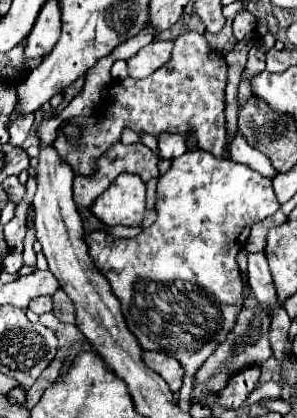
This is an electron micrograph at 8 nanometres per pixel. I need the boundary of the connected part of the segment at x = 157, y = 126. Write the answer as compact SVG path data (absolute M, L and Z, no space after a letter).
M190 31L180 35L174 41L172 57L158 71L144 79L126 77L124 81L114 81L110 85L110 105L102 117L74 117L72 121L82 127L82 139L72 145L58 131L54 147L70 165L76 175L88 175L94 171L94 159L102 155L112 143L120 141L120 133L124 127L134 131L146 131L158 135L162 131L186 135L192 127L198 139L198 145L210 151L218 159L228 159L226 149L226 127L224 127L224 89L226 89L226 67L222 63L214 63L214 59L206 59L206 51L210 45L204 35Z

